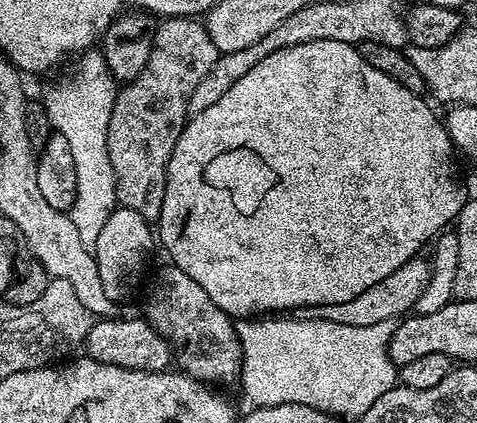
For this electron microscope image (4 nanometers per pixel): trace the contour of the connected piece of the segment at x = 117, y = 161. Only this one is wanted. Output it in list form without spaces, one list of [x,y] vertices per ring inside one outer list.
[[[168,16],[159,23],[158,29],[154,31],[154,41],[152,42],[152,54],[148,54],[148,62],[144,66],[144,70],[140,70],[140,74],[134,80],[123,83],[118,89],[118,97],[114,99],[112,106],[112,118],[108,118],[108,158],[112,161],[112,170],[116,174],[116,194],[118,195],[118,204],[128,210],[136,210],[141,218],[149,222],[156,222],[160,218],[160,210],[164,206],[164,186],[166,185],[166,167],[172,158],[172,150],[176,150],[176,142],[180,138],[180,134],[184,130],[188,119],[188,101],[192,90],[196,90],[196,86],[200,86],[200,82],[204,79],[204,74],[208,74],[208,70],[212,70],[212,66],[216,66],[220,53],[216,45],[212,42],[212,38],[208,34],[205,23],[201,19],[192,16]]]

